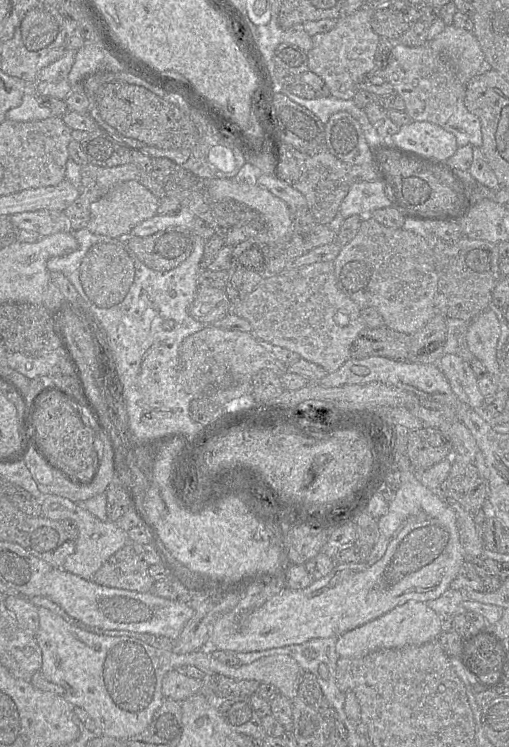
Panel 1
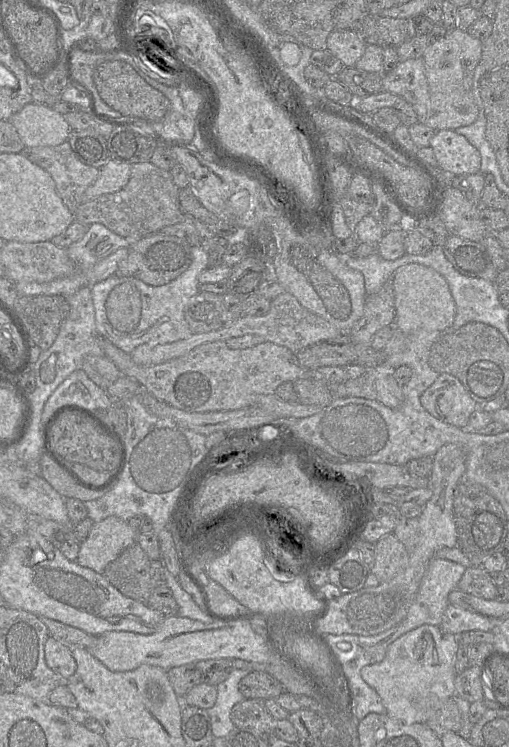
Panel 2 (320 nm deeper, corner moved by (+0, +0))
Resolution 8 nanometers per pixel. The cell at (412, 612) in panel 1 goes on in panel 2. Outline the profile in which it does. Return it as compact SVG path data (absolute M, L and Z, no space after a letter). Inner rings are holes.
M421 625L401 635L387 648L382 661L364 666L360 673L363 680L379 695L386 714L405 724L425 723L455 693L455 659L458 649L457 636L444 632L440 626Z

